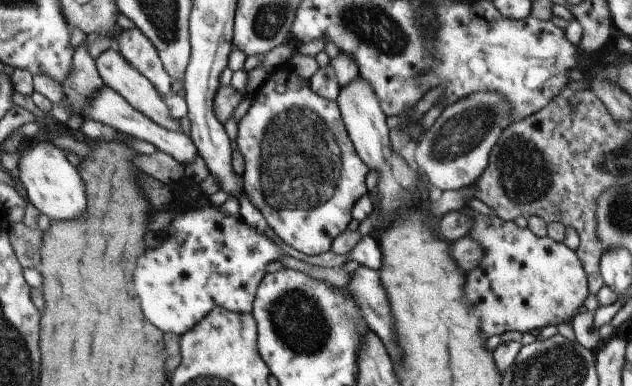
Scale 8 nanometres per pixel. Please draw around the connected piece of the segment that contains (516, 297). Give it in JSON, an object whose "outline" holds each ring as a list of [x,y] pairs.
{"outline":[[[472,213],[472,229],[467,235],[482,247],[482,259],[478,267],[466,272],[466,301],[475,307],[481,322],[482,337],[500,335],[505,331],[529,332],[542,329],[546,325],[558,325],[567,322],[578,313],[578,309],[590,294],[586,275],[577,256],[562,243],[552,241],[548,236],[536,237],[528,228],[521,229],[514,222],[502,221],[498,216]]]}

